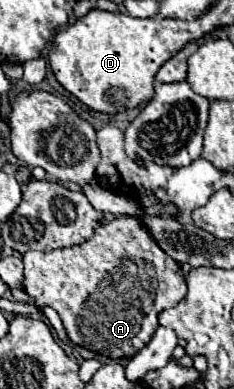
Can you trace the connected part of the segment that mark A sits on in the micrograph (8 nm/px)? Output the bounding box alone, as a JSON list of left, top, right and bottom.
[24,215,186,359]

